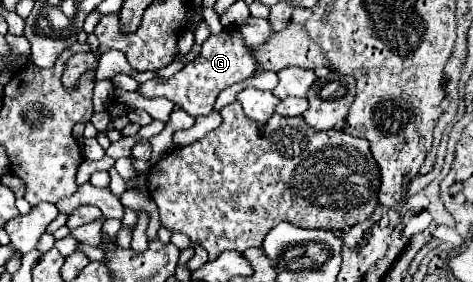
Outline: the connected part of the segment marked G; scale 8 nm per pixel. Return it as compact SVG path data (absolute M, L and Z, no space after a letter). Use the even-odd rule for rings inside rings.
M234 27L234 29L224 29L220 35L210 35L202 45L200 55L194 61L190 61L188 65L184 65L170 79L160 81L160 77L154 77L154 79L142 83L136 91L146 99L166 97L168 101L172 101L174 105L178 105L192 117L200 117L200 115L208 115L212 111L212 105L222 89L252 77L256 71L258 71L258 67L254 67L254 57L250 55L250 49L242 43L240 31Z

